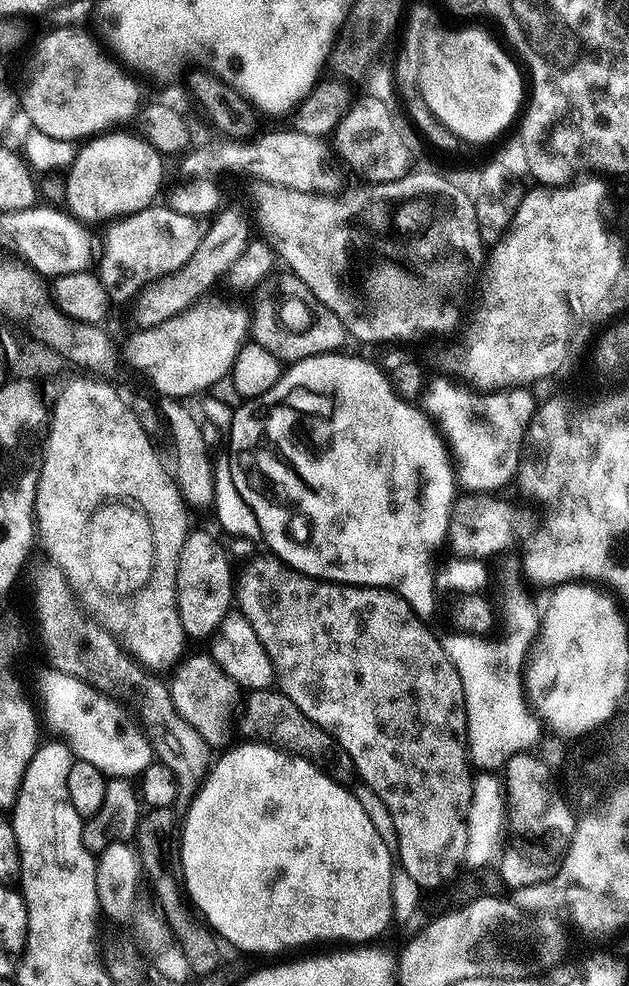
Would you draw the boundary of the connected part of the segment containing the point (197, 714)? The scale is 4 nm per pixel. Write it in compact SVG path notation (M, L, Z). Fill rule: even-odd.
M211 655L191 656L181 660L171 673L172 701L178 714L182 714L182 718L186 718L186 722L190 722L190 726L202 734L209 748L227 749L233 743L232 695L237 695L236 683L212 661Z

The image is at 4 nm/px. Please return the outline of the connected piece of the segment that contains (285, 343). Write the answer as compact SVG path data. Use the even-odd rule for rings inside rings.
M287 270L281 273L281 276L269 275L255 289L256 297L250 303L250 336L254 343L266 346L281 362L305 360L343 349L346 333L338 314L318 302L302 278Z

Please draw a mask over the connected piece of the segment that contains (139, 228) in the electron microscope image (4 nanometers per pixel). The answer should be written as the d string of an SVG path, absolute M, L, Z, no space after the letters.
M153 206L143 208L129 216L121 216L119 220L111 221L107 225L108 233L104 236L104 260L108 264L132 264L132 276L136 279L136 284L108 284L109 301L116 300L131 301L140 294L141 288L178 270L193 254L195 247L198 246L199 240L204 236L205 225L198 222L197 217L178 214L178 210L167 206Z

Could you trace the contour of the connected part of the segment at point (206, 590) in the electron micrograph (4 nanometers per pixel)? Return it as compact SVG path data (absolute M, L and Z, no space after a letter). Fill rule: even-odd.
M196 530L189 531L188 536L182 542L182 550L178 554L178 574L176 575L176 605L178 606L178 614L180 615L180 621L182 622L182 630L185 637L191 638L192 636L196 640L207 641L216 632L216 627L220 625L220 622L224 615L229 612L234 604L234 568L232 572L232 564L228 561L228 552L211 536L208 532L196 532Z

